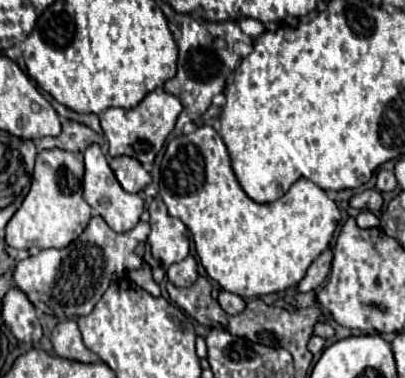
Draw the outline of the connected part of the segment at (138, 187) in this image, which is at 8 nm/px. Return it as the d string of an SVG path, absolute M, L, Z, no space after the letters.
M115 157L109 165L121 187L129 193L139 193L151 183L151 175L133 157Z

